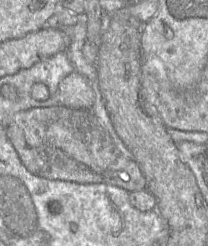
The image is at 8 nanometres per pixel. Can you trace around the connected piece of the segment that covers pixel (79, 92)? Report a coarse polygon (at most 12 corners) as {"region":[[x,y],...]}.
{"region":[[77,71],[62,79],[57,104],[91,110],[94,93]]}

